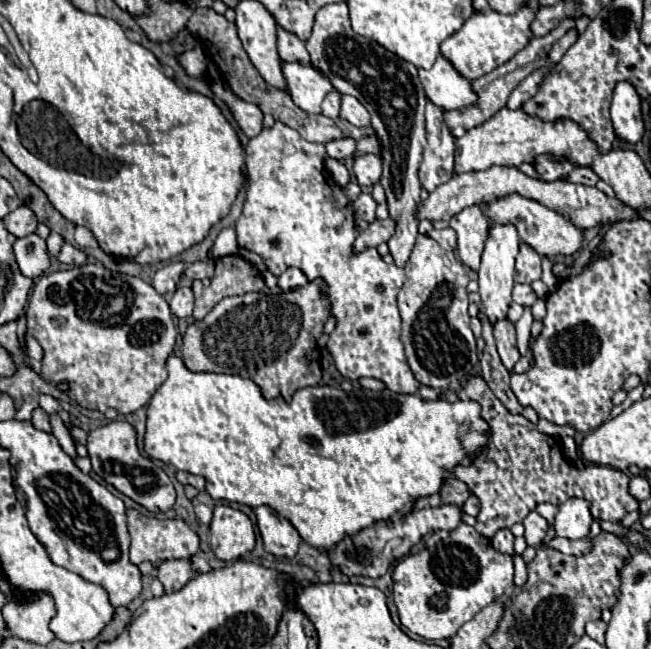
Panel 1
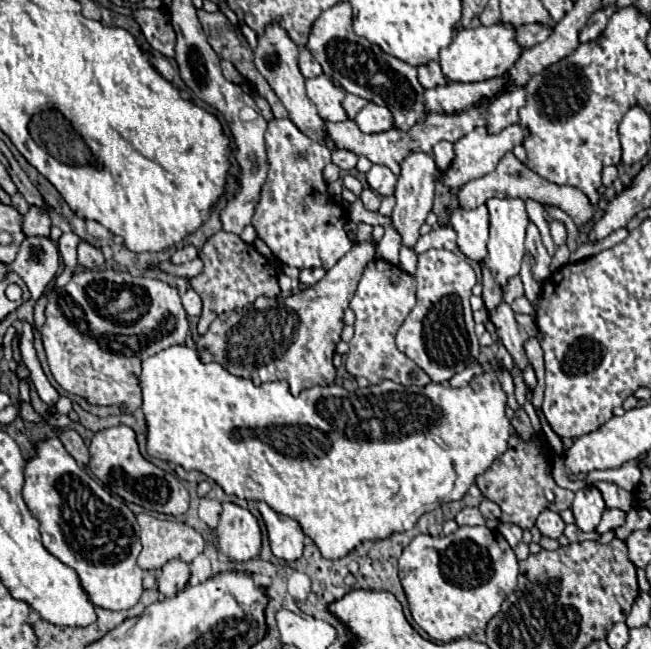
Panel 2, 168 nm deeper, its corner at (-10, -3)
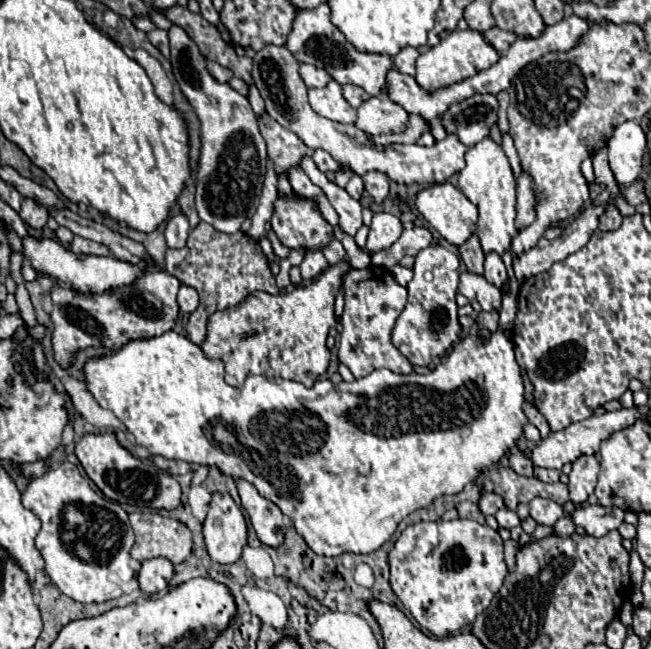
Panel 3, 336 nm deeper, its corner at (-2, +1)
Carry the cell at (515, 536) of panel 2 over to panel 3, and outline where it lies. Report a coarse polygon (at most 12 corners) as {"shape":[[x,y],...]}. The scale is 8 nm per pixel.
{"shape":[[499,509],[495,513],[499,527],[513,529],[521,523],[515,511]]}

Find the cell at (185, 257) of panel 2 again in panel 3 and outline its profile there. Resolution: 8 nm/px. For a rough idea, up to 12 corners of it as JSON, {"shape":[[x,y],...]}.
{"shape":[[183,213],[167,219],[165,237],[171,249],[185,245],[189,221]]}

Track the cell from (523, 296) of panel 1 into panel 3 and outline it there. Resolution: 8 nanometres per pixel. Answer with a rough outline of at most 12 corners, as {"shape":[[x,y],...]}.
{"shape":[[485,253],[483,277],[495,287],[503,287],[507,271],[501,255]]}

